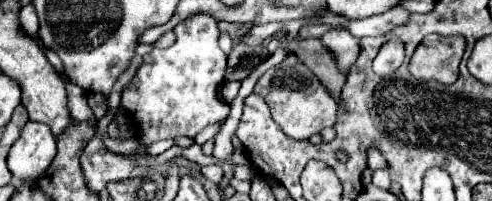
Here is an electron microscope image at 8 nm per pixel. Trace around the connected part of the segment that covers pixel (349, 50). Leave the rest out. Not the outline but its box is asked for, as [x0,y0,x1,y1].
[327,30,361,74]

